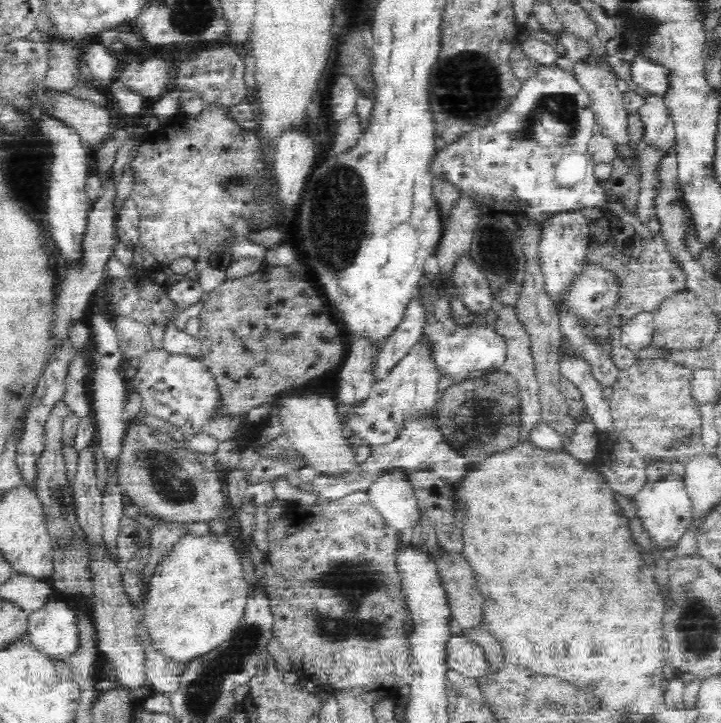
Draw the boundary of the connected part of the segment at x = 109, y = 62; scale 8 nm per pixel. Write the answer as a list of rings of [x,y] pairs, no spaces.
[[[93,40],[85,48],[86,66],[90,68],[94,80],[100,84],[108,84],[116,80],[117,61],[112,55],[112,48]]]

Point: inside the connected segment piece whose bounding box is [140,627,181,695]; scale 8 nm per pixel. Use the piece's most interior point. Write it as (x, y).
(163, 676)

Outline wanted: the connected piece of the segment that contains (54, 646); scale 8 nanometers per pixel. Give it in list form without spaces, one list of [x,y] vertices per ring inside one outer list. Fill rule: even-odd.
[[[55,596],[27,615],[30,646],[51,659],[66,661],[77,647],[77,624],[68,601]]]

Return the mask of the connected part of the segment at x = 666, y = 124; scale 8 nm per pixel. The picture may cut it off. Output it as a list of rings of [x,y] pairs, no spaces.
[[[648,97],[638,112],[645,128],[642,144],[648,142],[665,151],[674,146],[675,126],[662,98]]]

